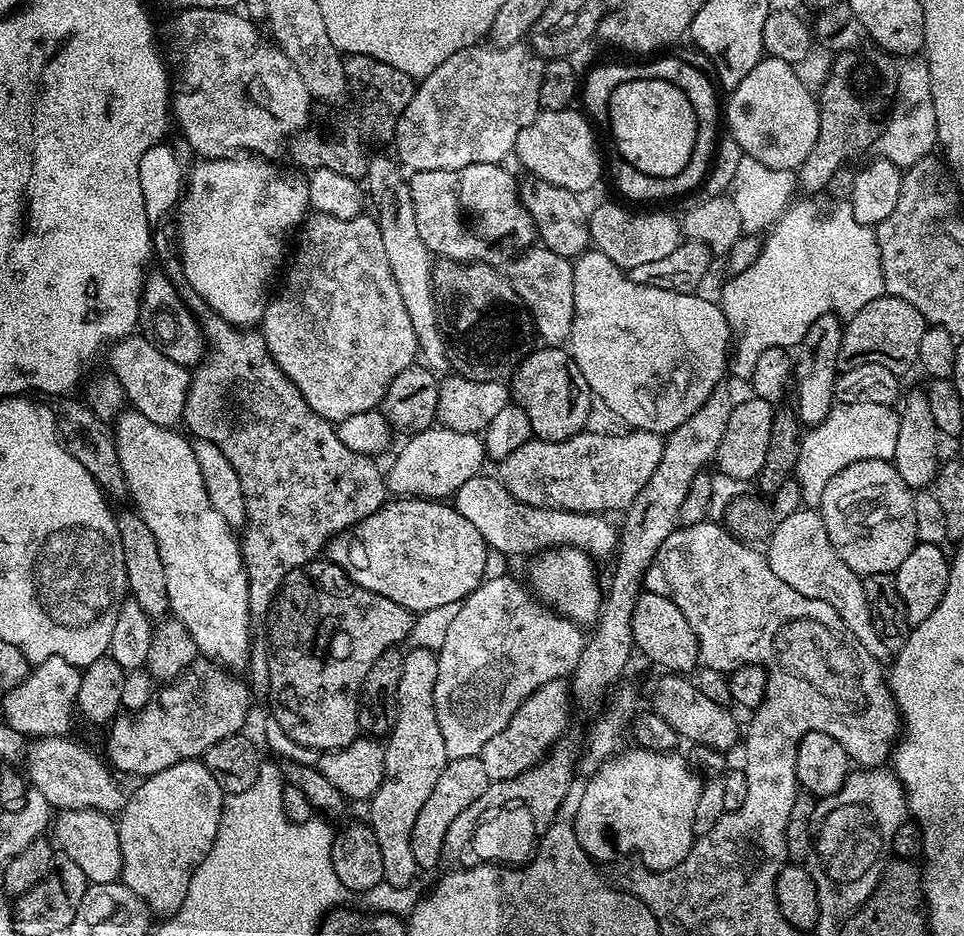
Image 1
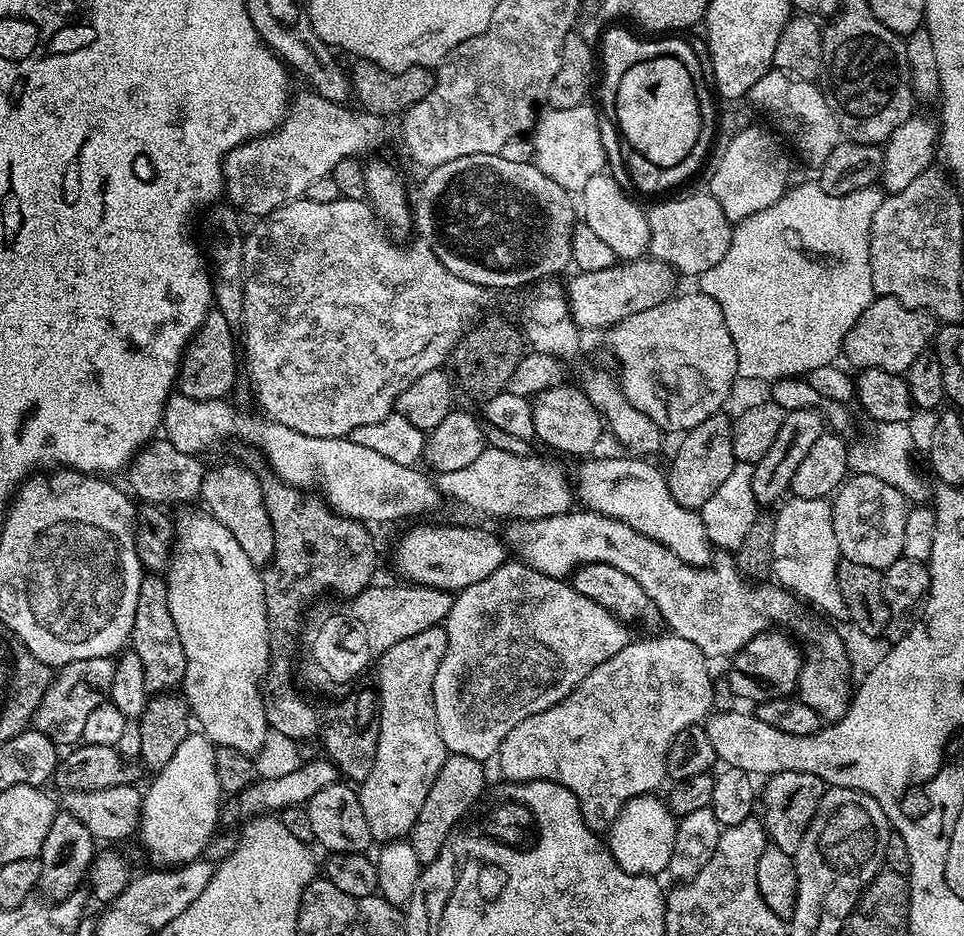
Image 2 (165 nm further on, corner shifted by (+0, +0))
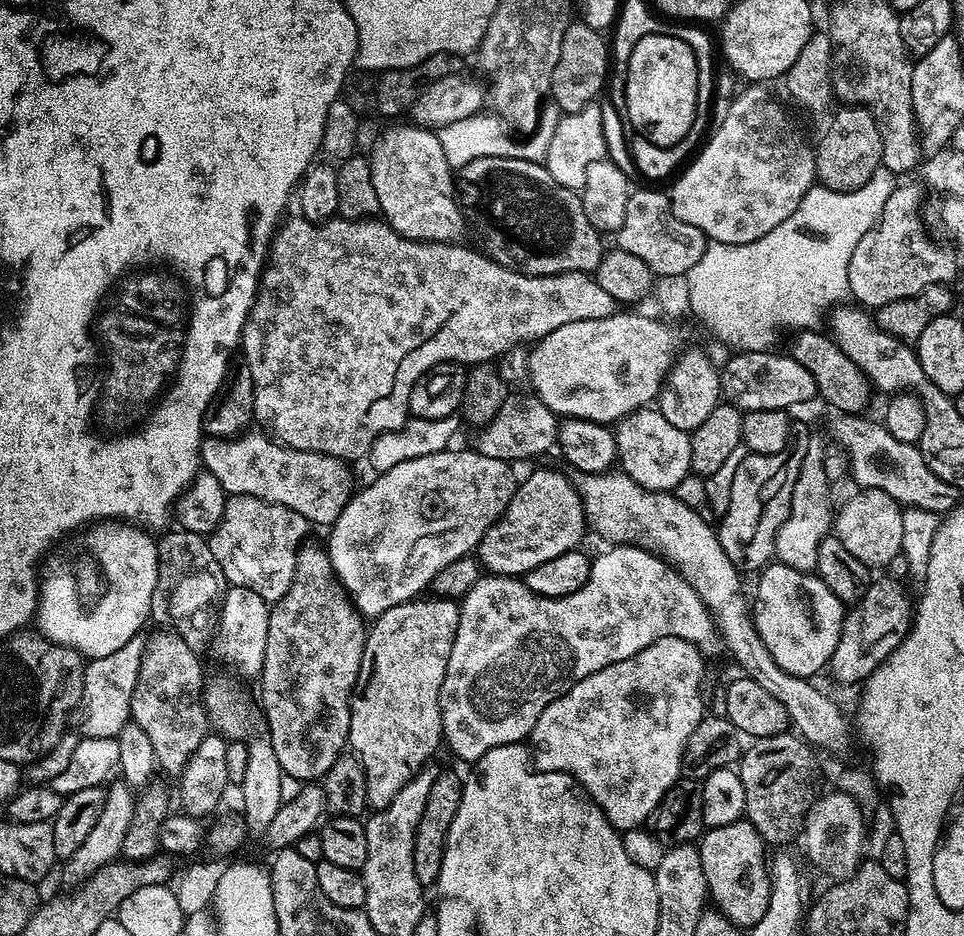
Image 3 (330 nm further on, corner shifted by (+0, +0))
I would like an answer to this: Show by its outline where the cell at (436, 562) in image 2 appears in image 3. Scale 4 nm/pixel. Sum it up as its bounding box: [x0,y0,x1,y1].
[478,468,584,578]

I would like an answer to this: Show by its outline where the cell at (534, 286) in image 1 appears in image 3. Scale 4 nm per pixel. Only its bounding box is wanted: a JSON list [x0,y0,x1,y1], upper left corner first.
[616,407,692,492]

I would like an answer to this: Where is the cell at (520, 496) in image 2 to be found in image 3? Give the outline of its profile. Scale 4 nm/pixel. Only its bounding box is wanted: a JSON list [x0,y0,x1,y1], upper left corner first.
[326,450,517,618]

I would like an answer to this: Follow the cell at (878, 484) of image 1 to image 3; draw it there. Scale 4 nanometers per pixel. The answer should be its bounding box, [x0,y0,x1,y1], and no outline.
[834,488,904,570]

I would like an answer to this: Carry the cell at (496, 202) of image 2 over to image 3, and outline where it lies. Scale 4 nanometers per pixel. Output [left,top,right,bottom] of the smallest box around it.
[455,157,606,276]

